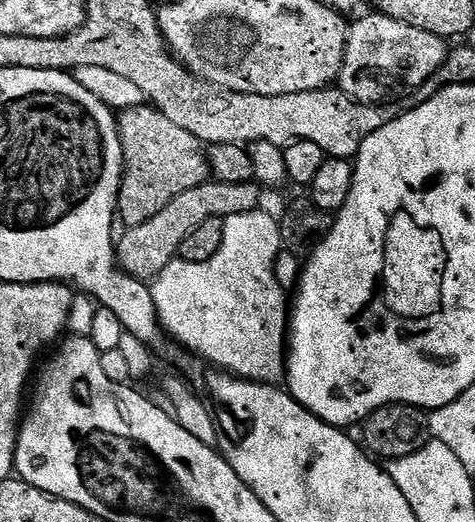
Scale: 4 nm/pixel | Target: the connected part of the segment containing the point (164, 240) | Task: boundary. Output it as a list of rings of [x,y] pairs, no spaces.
[[[209,179],[204,185],[178,195],[178,199],[174,199],[174,203],[166,203],[166,207],[162,207],[162,211],[158,211],[154,219],[146,219],[146,223],[125,228],[123,230],[125,233],[121,237],[119,234],[115,247],[116,260],[121,270],[132,277],[137,277],[139,281],[151,282],[168,264],[177,260],[182,239],[186,239],[186,235],[190,235],[190,231],[194,231],[198,223],[206,223],[206,219],[211,217],[223,219],[230,215],[242,215],[246,211],[254,211],[261,204],[260,193],[262,194],[261,186],[255,183],[231,185]]]

